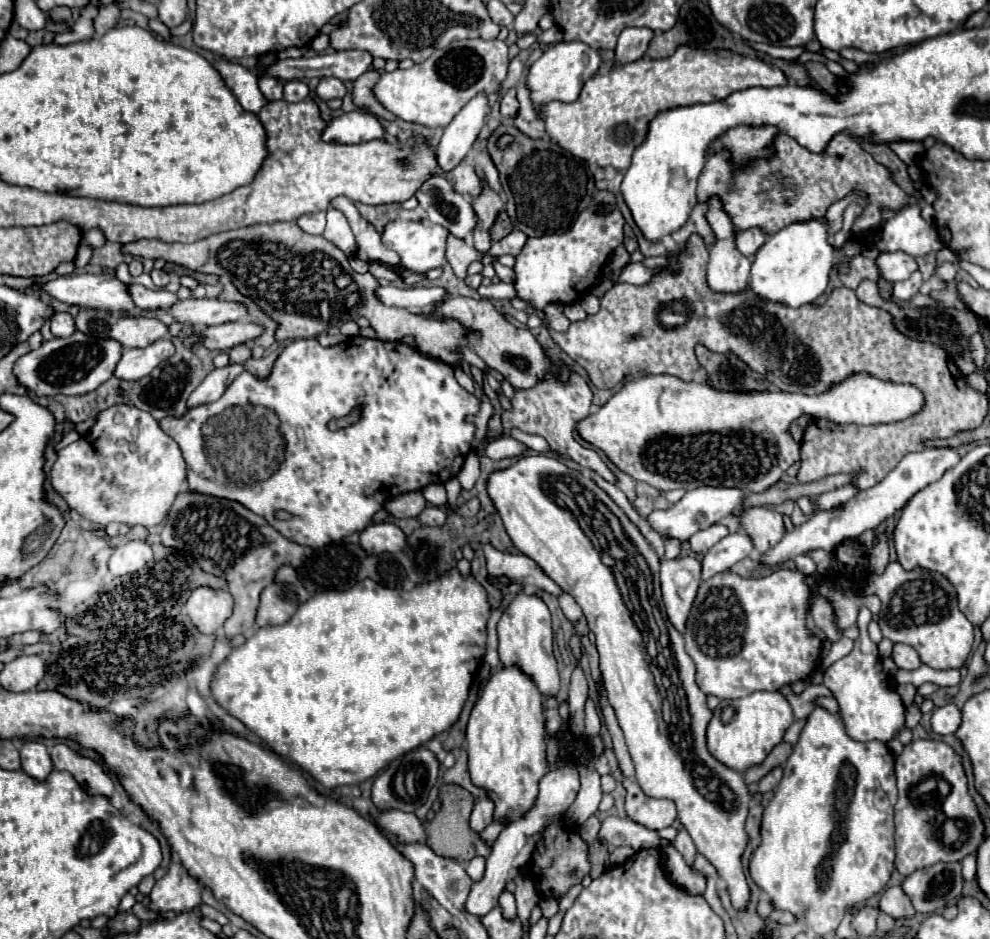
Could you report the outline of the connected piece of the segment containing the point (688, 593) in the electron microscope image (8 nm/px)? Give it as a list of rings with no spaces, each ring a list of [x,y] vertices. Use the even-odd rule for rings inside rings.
[[[677,558],[661,562],[661,588],[669,622],[683,634],[685,622],[701,582],[701,562]]]

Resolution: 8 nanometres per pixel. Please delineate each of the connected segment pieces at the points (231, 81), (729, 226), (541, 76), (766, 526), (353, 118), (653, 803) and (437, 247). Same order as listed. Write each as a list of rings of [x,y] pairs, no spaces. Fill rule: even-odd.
[[[213,60],[211,62],[213,68],[221,74],[223,82],[227,84],[227,88],[235,94],[237,102],[247,110],[257,114],[261,110],[261,106],[267,104],[267,100],[263,98],[259,86],[257,86],[257,74],[253,74],[251,70],[243,68],[241,64],[231,64],[229,60]]]
[[[711,196],[707,200],[705,218],[715,234],[715,244],[711,246],[711,258],[709,258],[709,266],[707,266],[707,282],[709,282],[711,290],[715,290],[715,292],[739,292],[749,284],[747,278],[749,278],[749,270],[751,270],[751,260],[743,254],[739,254],[739,248],[735,246],[735,242],[737,242],[735,224],[733,224],[731,216],[723,210],[723,202],[719,196]]]
[[[559,42],[553,44],[547,52],[541,54],[539,60],[535,60],[529,66],[527,72],[527,80],[525,86],[531,92],[531,102],[535,106],[535,110],[541,114],[539,108],[543,108],[547,102],[575,102],[579,98],[579,92],[583,88],[583,84],[595,76],[595,72],[599,70],[601,58],[599,54],[589,48],[583,42]]]
[[[765,506],[751,508],[741,514],[741,528],[751,536],[757,552],[767,552],[785,534],[783,514]]]
[[[355,110],[331,118],[321,132],[321,140],[339,144],[359,144],[369,140],[385,140],[387,132],[373,114]]]
[[[623,780],[623,786],[627,788],[625,810],[633,822],[639,822],[649,830],[663,830],[675,822],[677,810],[671,800],[647,798],[635,780]]]
[[[393,220],[383,230],[383,244],[395,250],[401,258],[401,270],[427,272],[445,264],[445,240],[447,230],[443,226],[431,226],[415,220]]]

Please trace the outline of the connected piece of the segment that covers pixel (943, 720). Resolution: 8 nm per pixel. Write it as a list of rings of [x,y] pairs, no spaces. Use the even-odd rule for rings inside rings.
[[[945,704],[941,708],[935,708],[931,716],[931,726],[933,732],[941,736],[957,732],[957,728],[961,726],[961,710],[955,704]]]

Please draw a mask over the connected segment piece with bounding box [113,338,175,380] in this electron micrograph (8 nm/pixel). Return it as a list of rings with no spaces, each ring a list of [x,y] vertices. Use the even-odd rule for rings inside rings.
[[[161,338],[147,348],[133,348],[133,350],[125,348],[115,366],[113,376],[123,380],[139,380],[147,376],[159,362],[167,360],[173,352],[175,352],[175,346],[167,338]]]

